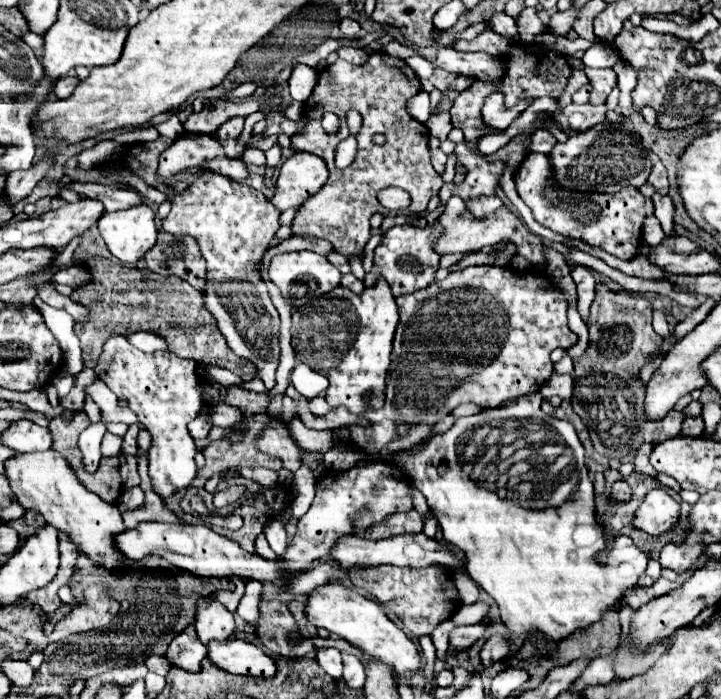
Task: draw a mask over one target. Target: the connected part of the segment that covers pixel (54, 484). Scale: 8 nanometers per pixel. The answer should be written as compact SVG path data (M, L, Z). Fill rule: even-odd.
M46 450L12 458L6 462L6 476L20 504L28 510L40 512L46 524L62 530L78 548L78 552L86 554L96 566L104 566L116 574L130 568L124 556L120 556L120 552L116 550L114 542L114 536L126 530L120 510L116 508L116 504L108 504L100 496L86 490L60 454L56 454L54 450Z

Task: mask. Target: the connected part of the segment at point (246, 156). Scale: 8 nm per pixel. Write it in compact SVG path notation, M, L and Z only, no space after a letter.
M247 148L243 153L242 160L257 166L265 166L265 152L256 148Z

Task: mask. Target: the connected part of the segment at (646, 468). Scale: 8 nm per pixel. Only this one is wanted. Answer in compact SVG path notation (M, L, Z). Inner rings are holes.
M636 450L634 458L632 458L632 464L634 464L634 470L636 470L636 472L640 472L640 474L646 474L646 476L650 476L650 478L656 478L656 476L658 476L658 474L656 474L656 470L650 466L650 462L648 462L646 458L642 460L640 450Z

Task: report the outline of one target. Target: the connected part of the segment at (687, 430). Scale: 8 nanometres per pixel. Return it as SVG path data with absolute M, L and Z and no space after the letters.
M688 416L688 418L684 418L684 422L682 422L682 434L684 436L700 436L702 430L704 430L702 416L698 416L698 418Z

